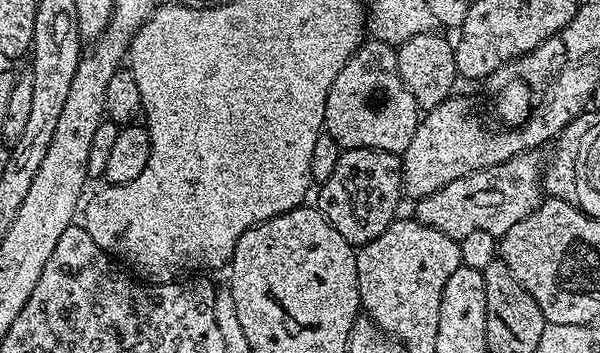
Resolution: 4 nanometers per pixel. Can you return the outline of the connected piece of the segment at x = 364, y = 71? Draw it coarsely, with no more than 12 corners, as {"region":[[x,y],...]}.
{"region":[[370,39],[336,73],[324,131],[401,156],[418,102]]}

